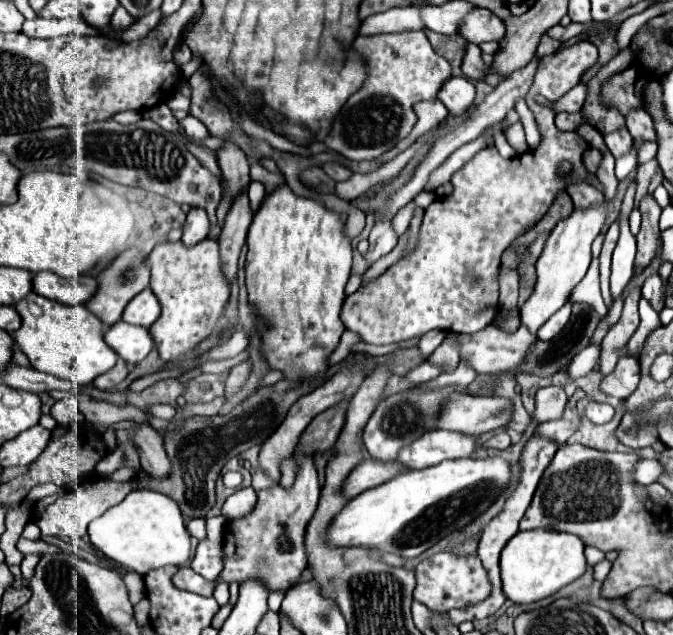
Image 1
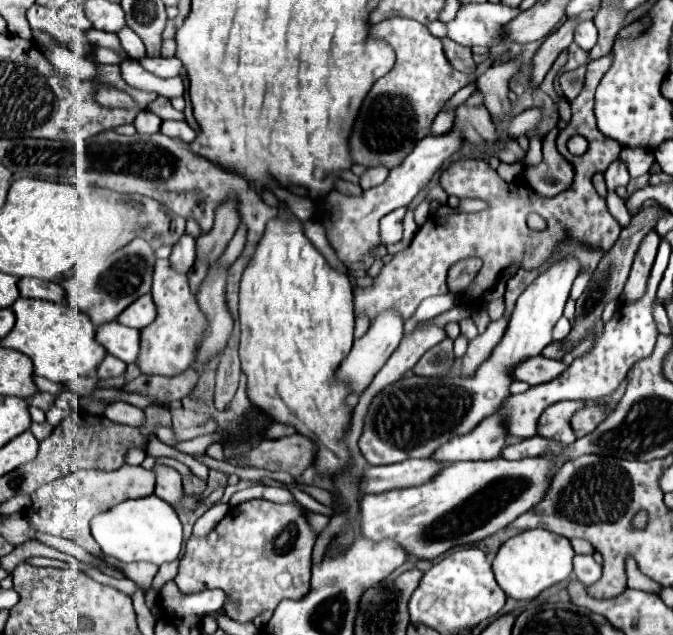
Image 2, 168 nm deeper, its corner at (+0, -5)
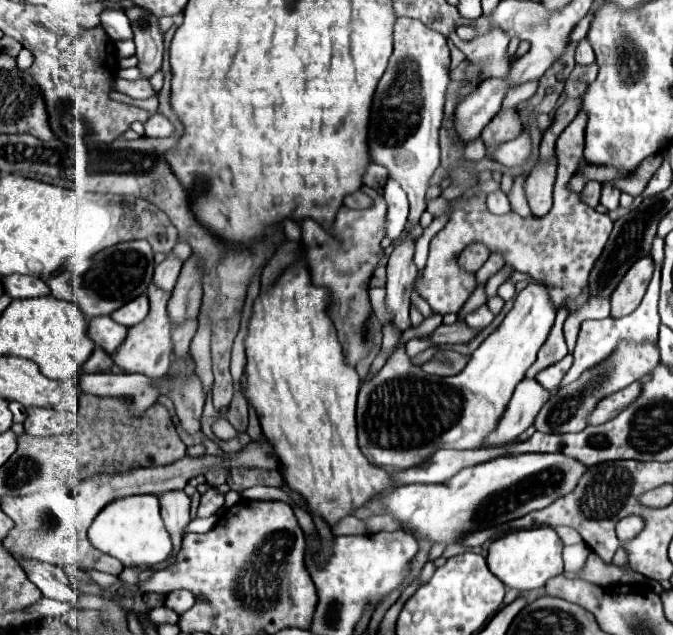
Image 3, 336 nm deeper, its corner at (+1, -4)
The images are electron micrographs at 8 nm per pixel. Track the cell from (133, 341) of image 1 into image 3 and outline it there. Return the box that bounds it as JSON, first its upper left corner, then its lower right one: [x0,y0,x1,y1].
[87,315,127,355]

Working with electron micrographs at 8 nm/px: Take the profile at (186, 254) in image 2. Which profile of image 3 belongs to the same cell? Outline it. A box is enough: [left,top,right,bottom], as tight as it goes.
[153,253,181,291]

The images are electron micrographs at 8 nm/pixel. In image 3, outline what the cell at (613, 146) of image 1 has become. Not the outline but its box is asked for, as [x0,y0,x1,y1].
[601,185,621,211]

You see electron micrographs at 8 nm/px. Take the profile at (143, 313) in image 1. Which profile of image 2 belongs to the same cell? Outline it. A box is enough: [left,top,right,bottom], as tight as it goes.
[118,296,156,330]

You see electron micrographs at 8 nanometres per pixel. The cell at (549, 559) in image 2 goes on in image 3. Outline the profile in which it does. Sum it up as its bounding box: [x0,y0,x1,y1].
[487,527,563,591]

